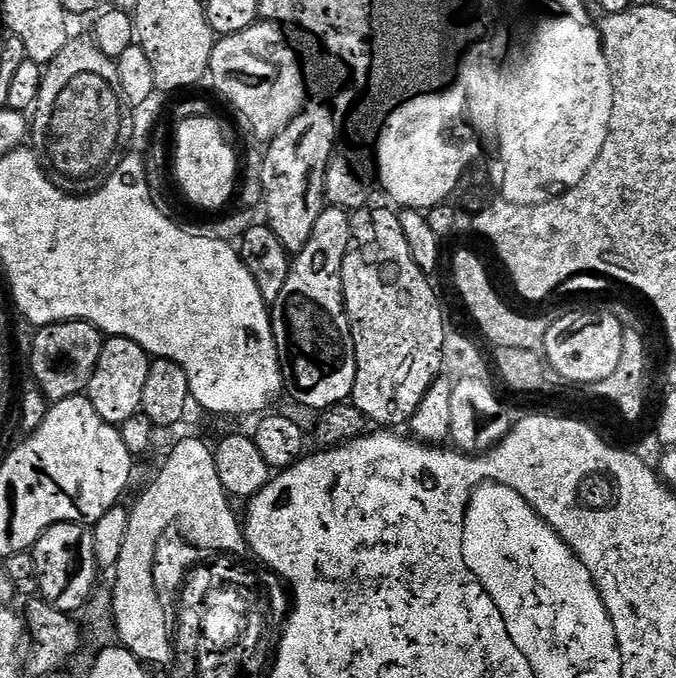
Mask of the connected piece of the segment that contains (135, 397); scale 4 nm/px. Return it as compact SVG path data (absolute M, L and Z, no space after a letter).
M110 336L103 342L104 349L101 350L100 357L96 360L96 369L88 380L86 395L94 410L98 410L98 414L102 414L106 422L119 426L126 422L126 418L141 411L142 390L146 386L150 357L142 350L142 346L138 346L138 342L125 336Z

